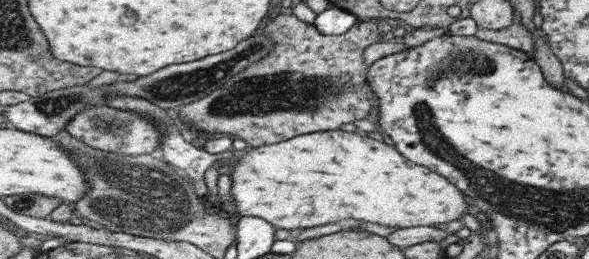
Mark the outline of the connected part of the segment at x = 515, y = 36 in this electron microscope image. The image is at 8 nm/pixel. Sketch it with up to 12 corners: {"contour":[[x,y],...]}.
{"contour":[[517,19],[500,30],[478,28],[474,36],[506,45],[533,59],[531,34]]}

